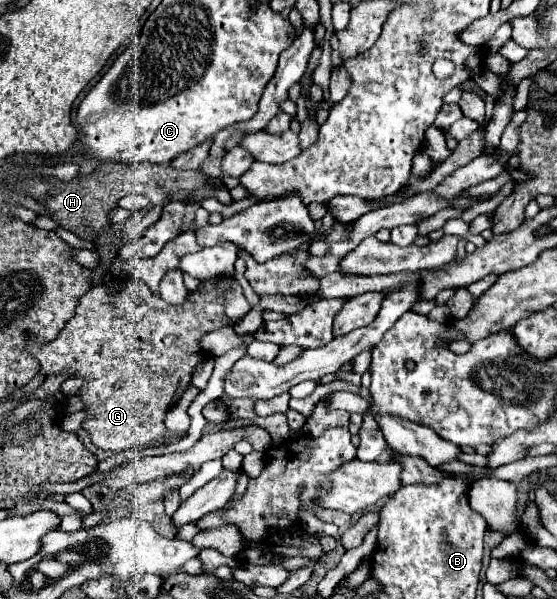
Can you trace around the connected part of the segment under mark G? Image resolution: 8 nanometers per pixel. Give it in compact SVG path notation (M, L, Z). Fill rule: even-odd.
M128 278L114 292L112 288L102 284L90 288L76 306L74 318L62 328L62 332L52 342L40 342L34 336L28 336L26 350L40 364L38 374L42 376L82 376L86 382L78 390L78 398L84 404L86 420L84 430L90 434L90 440L96 448L108 452L122 450L138 450L152 442L166 438L166 414L180 402L182 394L192 384L194 370L210 358L210 354L202 348L200 340L222 326L226 326L224 316L224 298L226 288L230 288L230 278L210 278L210 282L200 282L200 290L188 292L188 298L182 304L167 304L160 297L154 296L150 288L136 278Z

